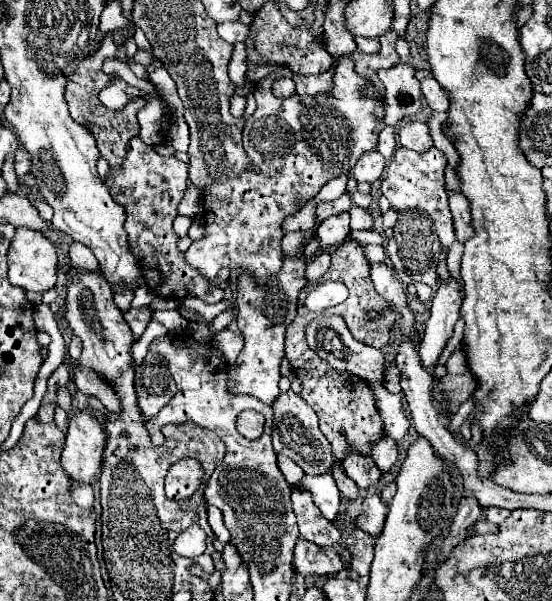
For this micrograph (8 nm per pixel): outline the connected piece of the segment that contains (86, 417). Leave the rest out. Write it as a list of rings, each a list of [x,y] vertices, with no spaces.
[[[78,411],[70,417],[66,431],[66,447],[62,451],[62,467],[72,483],[90,483],[100,471],[106,435],[96,421],[94,411]]]

